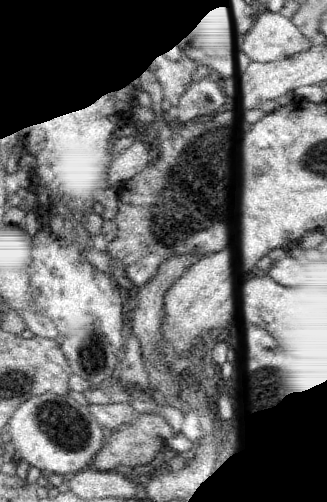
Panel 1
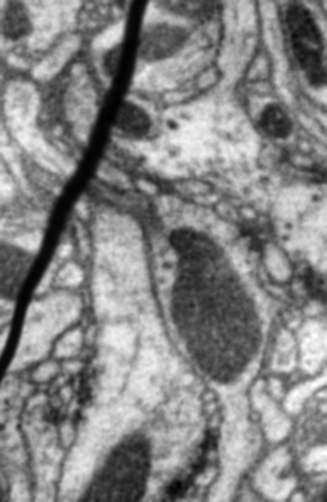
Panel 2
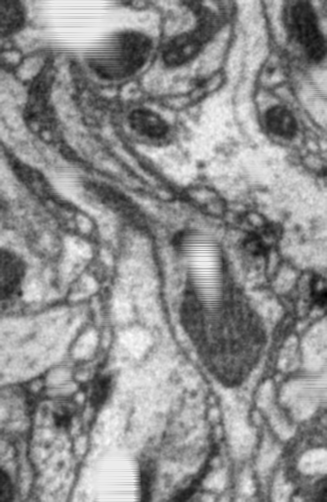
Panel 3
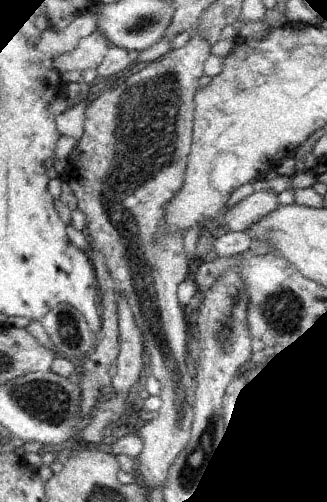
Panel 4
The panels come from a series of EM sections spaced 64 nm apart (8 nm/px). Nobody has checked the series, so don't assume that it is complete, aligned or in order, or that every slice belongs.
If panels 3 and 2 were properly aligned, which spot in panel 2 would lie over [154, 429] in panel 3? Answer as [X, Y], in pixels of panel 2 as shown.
[139, 424]

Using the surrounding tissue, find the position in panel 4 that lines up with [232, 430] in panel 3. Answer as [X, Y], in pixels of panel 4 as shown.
[203, 41]

